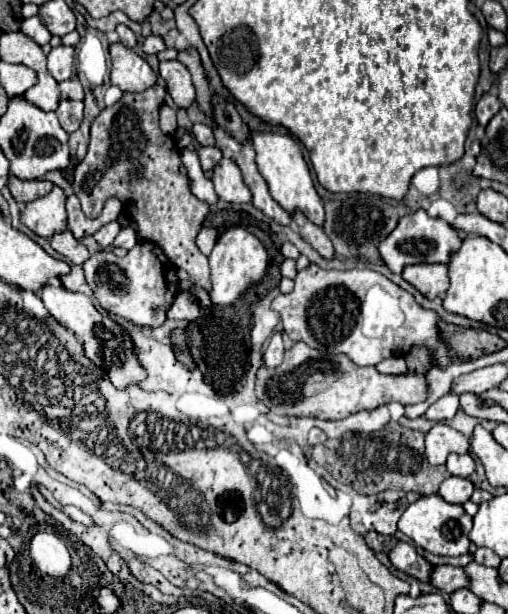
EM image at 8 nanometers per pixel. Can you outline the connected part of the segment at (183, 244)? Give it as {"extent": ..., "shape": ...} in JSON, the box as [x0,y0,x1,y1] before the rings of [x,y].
{"extent":[74,85,212,293],"shape":[[[160,85],[142,93],[124,93],[118,103],[106,107],[92,121],[88,153],[74,171],[74,193],[88,217],[98,217],[108,197],[118,197],[126,211],[134,215],[140,237],[160,245],[166,257],[190,275],[188,281],[180,283],[180,291],[196,285],[208,293],[208,289],[212,289],[208,257],[202,255],[194,243],[208,215],[208,205],[190,193],[180,151],[174,139],[164,135],[158,127],[158,111],[164,103],[164,95],[166,89]]]}

